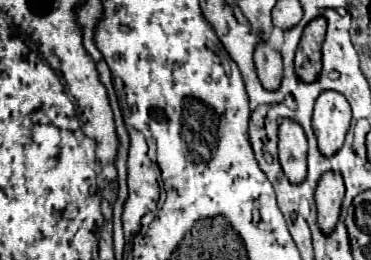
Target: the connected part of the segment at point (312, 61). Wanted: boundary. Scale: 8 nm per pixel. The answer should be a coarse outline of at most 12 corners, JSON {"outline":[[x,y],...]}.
{"outline":[[311,20],[295,54],[295,72],[313,82],[321,70],[327,20]]}

